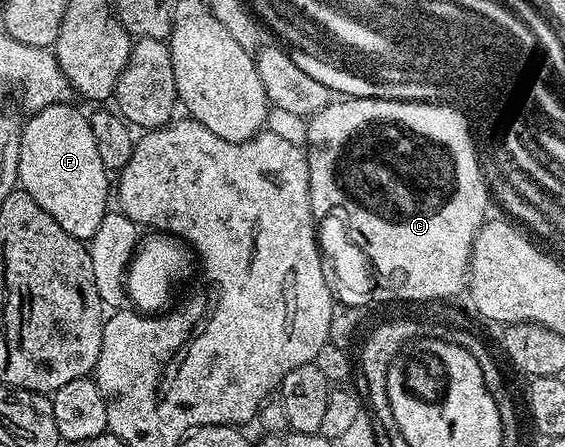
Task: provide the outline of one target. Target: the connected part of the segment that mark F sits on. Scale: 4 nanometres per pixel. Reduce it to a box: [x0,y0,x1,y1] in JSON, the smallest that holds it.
[18,104,112,240]

